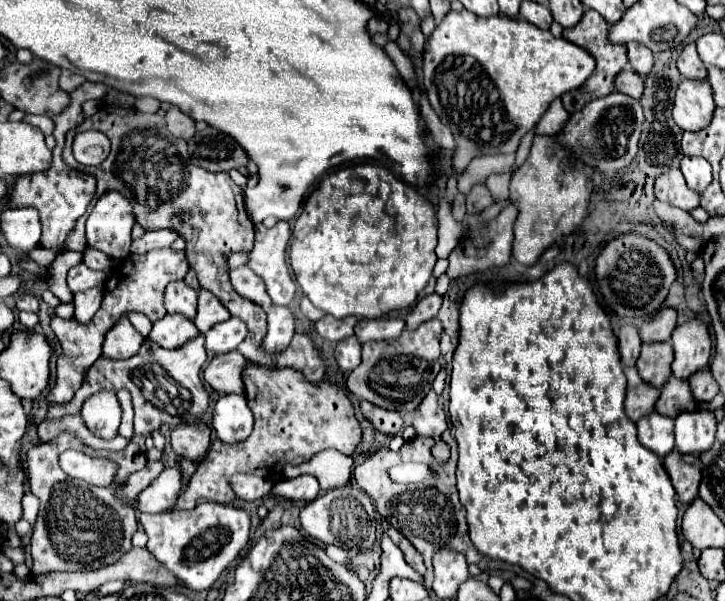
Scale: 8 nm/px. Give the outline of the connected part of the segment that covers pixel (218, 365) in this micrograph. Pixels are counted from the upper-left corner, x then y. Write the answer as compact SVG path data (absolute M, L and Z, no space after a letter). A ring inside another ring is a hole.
M239 351L223 353L213 357L213 361L203 371L203 379L221 395L229 395L229 393L243 395L245 387L241 381L241 371L245 369L245 365L247 359Z

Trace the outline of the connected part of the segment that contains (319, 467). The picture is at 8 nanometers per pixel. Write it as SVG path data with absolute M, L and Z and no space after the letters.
M329 449L329 451L317 453L303 465L285 465L281 475L283 479L293 479L309 473L317 477L323 491L329 491L345 485L351 479L351 471L353 471L353 459L335 449Z

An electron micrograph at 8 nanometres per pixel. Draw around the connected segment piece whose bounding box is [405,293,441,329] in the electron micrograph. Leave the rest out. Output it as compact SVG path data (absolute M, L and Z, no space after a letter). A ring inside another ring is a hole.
M431 293L431 295L423 297L423 299L415 305L415 309L405 317L407 329L417 329L421 323L437 317L439 307L441 307L441 295Z

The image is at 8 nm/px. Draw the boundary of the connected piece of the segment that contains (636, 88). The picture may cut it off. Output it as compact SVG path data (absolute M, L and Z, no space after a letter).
M625 69L615 77L615 89L633 97L633 99L639 99L643 95L643 79L639 73Z

